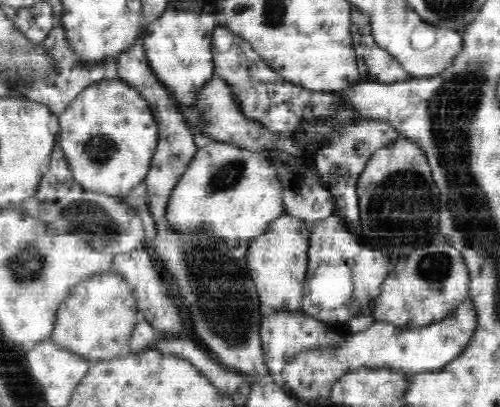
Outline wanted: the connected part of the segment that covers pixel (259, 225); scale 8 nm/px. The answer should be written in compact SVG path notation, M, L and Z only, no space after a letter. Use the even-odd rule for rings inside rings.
M200 141L192 162L171 192L165 218L168 218L169 226L172 226L173 230L181 231L182 234L186 234L187 231L197 231L197 234L206 232L225 240L226 246L237 246L238 243L245 243L246 240L250 241L264 234L272 221L286 213L281 184L283 177L264 153L244 150L225 142Z

